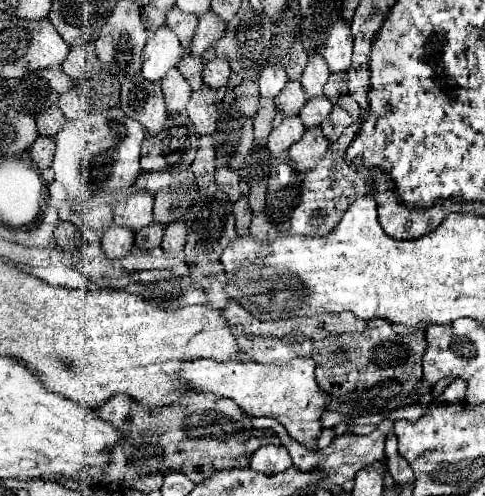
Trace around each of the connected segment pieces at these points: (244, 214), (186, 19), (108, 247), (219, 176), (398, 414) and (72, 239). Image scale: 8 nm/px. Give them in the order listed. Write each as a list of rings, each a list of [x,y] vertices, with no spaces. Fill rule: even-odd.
[[[241,197],[235,205],[233,205],[233,215],[235,215],[235,231],[237,235],[247,235],[249,233],[249,223],[251,223],[251,209],[247,203],[247,197]]]
[[[173,7],[167,15],[167,27],[171,27],[171,31],[175,31],[175,35],[179,37],[179,43],[185,49],[189,49],[191,39],[195,35],[195,27],[197,27],[197,17],[195,15],[185,15],[177,7]]]
[[[111,225],[109,229],[103,231],[103,239],[101,239],[103,255],[107,259],[123,259],[133,251],[133,241],[135,241],[133,231],[125,229],[125,227]]]
[[[217,167],[215,181],[229,195],[229,199],[233,203],[241,197],[241,191],[239,191],[239,175],[235,171],[231,171],[229,167]]]
[[[412,404],[411,406],[404,406],[403,408],[393,410],[388,416],[388,419],[393,421],[406,419],[408,421],[417,421],[425,411],[429,408],[428,405],[425,404]]]
[[[59,223],[55,229],[55,245],[59,249],[77,249],[81,245],[81,233],[71,223]]]

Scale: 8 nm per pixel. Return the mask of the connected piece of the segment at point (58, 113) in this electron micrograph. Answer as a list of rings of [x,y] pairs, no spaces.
[[[57,105],[51,107],[49,111],[43,111],[43,115],[37,117],[39,135],[41,135],[41,131],[45,131],[43,137],[51,137],[51,131],[59,131],[59,129],[63,129],[63,125],[65,125],[65,115]]]

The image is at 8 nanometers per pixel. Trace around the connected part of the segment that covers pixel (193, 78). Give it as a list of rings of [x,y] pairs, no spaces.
[[[209,49],[205,55],[201,55],[201,57],[195,57],[195,55],[185,55],[181,61],[179,61],[179,73],[185,77],[185,79],[189,79],[189,85],[191,85],[191,89],[193,91],[197,91],[201,85],[203,85],[203,79],[201,79],[201,71],[203,71],[203,65],[209,61],[209,59],[213,59],[215,57],[215,53],[213,53],[213,49]]]

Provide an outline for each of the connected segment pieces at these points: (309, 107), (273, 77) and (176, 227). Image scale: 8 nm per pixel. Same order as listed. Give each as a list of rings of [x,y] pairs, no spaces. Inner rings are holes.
[[[315,97],[311,101],[305,103],[305,107],[301,109],[301,121],[305,125],[305,129],[311,127],[319,127],[323,123],[323,119],[331,113],[331,101],[327,97]]]
[[[275,63],[273,67],[263,67],[259,77],[259,95],[265,99],[273,99],[281,93],[286,83],[286,71],[283,67],[279,67],[279,63]]]
[[[177,221],[177,223],[171,223],[165,227],[165,235],[163,235],[163,251],[167,253],[179,253],[183,251],[185,247],[185,237],[187,237],[187,227],[185,223]]]

